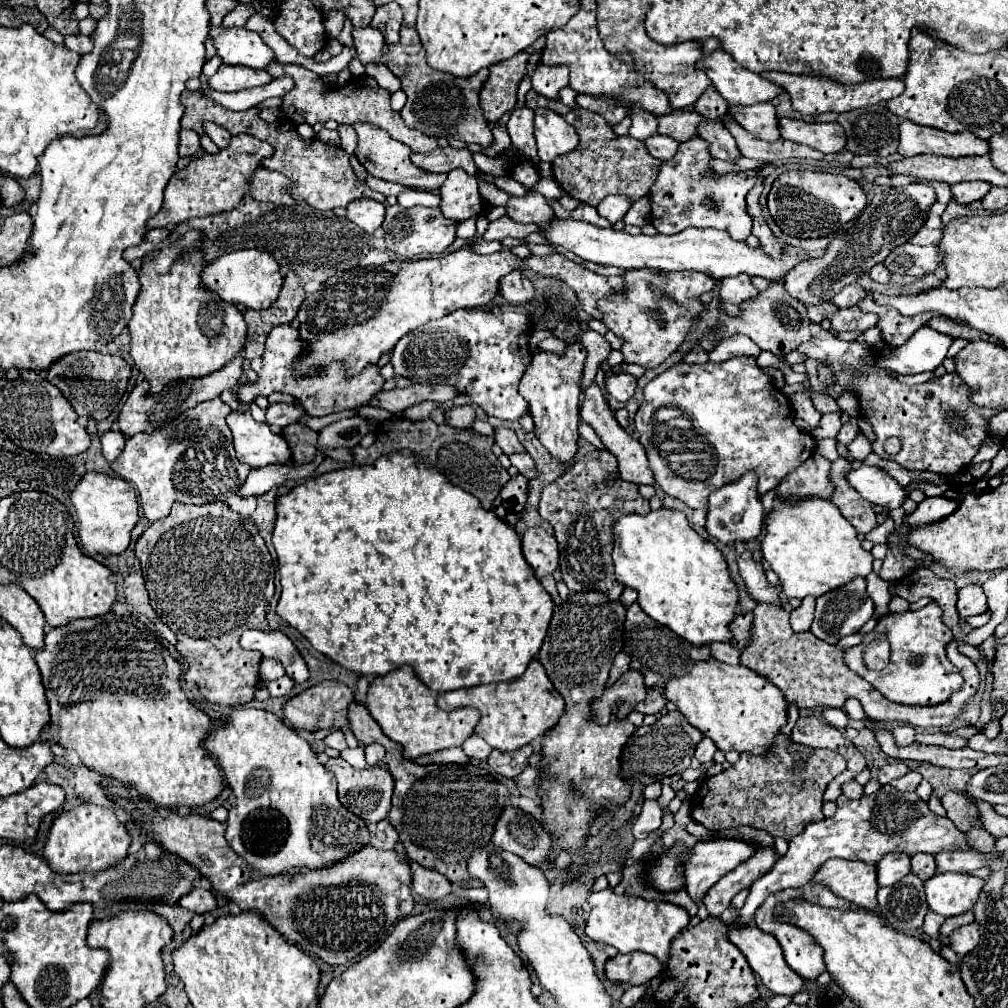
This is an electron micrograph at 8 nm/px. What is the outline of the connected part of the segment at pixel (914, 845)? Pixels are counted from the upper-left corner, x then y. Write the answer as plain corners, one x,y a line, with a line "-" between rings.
881,786
879,792
871,796
863,796
861,800
847,800
843,794
837,798
837,812
831,818
811,822
805,830
789,840
789,850
781,856
775,866
757,882
753,882
751,892
745,900
745,906
739,910
739,916
731,926
749,926
753,920
755,910
765,902
767,896
795,886
805,886
815,870
823,866
831,858
845,858
845,860
863,860
869,864
879,862
883,854
903,852
903,854
917,854
929,852
939,854
945,850
973,850
967,842
967,834
961,832
949,818
939,818
931,814
925,800
917,796
917,792
899,792
893,786

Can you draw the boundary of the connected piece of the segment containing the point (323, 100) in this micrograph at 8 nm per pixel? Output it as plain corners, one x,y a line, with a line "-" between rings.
273,62
267,72
273,76
273,78
281,78
281,76
291,76
295,86
291,92
287,92
283,98
281,98
281,108
293,108
297,112
303,114
305,122
307,124
325,124
327,120
335,120
339,124
357,124
357,122
371,122
373,126
379,126
383,130
387,130
395,140
399,142
405,142
413,152
427,152
429,150
435,150
437,148
437,138
431,138
431,136
425,136
421,134
419,130
411,130
403,124
399,112
391,110
389,106
389,92
385,88
381,88
377,84
377,80
373,76
363,76
359,80
353,80
349,82
347,86
343,88
329,88
321,82
321,76
319,74
313,74
311,70
305,70
297,64
279,64
279,62

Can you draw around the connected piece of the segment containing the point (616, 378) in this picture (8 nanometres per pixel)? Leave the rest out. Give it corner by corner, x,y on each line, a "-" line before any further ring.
611,374
607,376
607,392
619,402
629,402
635,396
637,378
631,374

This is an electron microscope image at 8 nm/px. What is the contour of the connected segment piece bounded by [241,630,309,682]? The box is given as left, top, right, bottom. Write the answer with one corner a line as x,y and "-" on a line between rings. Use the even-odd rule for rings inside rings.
245,630
241,636
241,646
247,650
259,650
263,658
281,662
287,676
291,676
295,682
305,682
309,678
305,660
299,656
295,644
279,630

